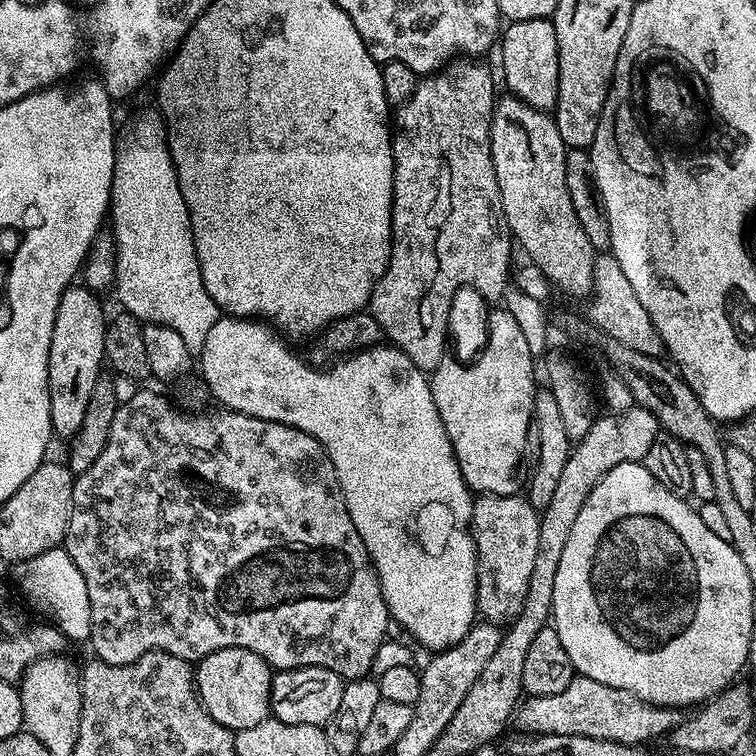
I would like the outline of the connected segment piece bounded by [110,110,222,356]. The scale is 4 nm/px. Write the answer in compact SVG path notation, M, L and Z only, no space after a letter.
M159 111L144 112L141 116L136 116L132 120L132 125L124 132L124 137L119 137L116 146L116 161L114 162L114 170L110 173L110 217L112 216L112 225L110 231L112 240L116 244L116 279L114 281L114 293L120 299L120 304L125 313L129 316L136 317L137 320L144 324L161 324L162 326L170 326L170 330L182 338L182 342L186 344L186 348L190 350L193 356L198 356L202 350L204 343L213 335L212 332L217 331L218 321L221 319L222 313L220 307L214 303L208 294L202 282L200 267L194 250L194 238L192 237L192 227L190 226L190 218L186 210L186 202L180 193L176 171L172 166L172 156L168 153L168 137L164 127L164 118Z

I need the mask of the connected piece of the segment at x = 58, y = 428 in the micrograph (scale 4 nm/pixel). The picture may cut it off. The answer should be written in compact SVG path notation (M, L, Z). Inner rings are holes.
M69 286L67 290L62 294L62 298L58 302L58 310L54 314L54 330L52 331L52 337L50 338L50 358L48 359L48 393L50 394L50 418L52 419L52 431L57 437L65 436L65 438L71 438L75 436L77 430L82 426L82 418L86 416L86 406L90 402L90 394L94 390L94 382L101 379L102 372L100 372L100 364L105 363L104 358L104 325L106 323L106 315L100 309L100 304L96 300L97 297L93 295L89 289L83 286Z

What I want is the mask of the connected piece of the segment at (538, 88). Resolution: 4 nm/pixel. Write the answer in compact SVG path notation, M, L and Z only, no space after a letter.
M551 19L511 21L499 37L498 53L505 71L503 87L530 107L551 113L558 98L558 38Z

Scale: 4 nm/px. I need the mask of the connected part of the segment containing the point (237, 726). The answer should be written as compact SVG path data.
M223 648L212 652L195 665L194 675L196 692L214 722L238 733L269 719L274 669L256 652L245 648Z

